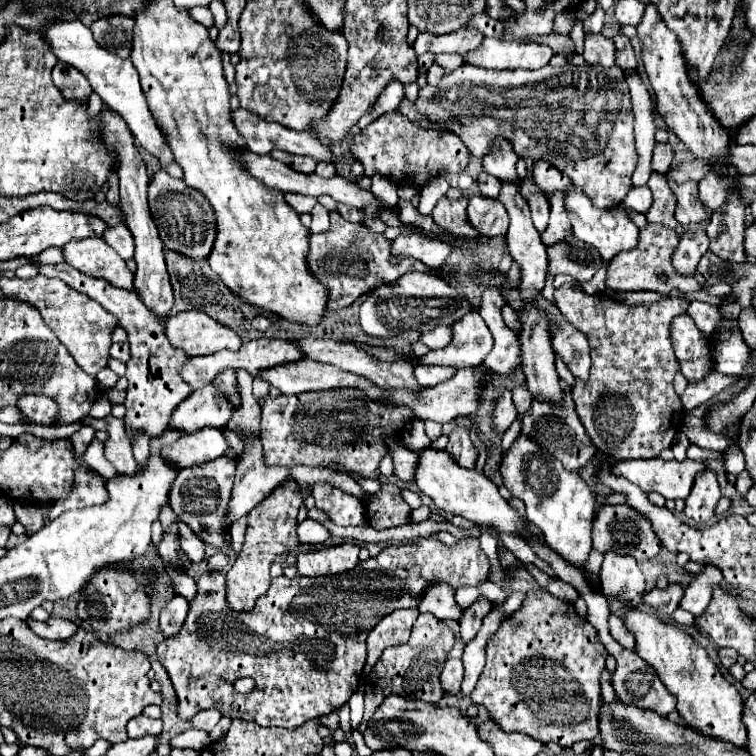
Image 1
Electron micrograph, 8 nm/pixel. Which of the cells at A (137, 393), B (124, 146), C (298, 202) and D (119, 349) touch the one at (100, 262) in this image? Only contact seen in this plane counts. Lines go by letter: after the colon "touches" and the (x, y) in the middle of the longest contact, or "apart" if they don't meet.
A: touches (98, 277)
B: touches (134, 282)
C: apart
D: apart

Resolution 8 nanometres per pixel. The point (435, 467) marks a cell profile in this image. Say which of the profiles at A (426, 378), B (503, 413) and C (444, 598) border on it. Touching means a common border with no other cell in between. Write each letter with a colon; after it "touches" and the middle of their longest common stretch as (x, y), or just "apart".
A: apart
B: apart
C: apart

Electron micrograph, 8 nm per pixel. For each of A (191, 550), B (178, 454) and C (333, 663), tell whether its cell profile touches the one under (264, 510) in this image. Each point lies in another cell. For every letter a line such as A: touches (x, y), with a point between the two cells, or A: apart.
A: apart
B: apart
C: touches (253, 605)

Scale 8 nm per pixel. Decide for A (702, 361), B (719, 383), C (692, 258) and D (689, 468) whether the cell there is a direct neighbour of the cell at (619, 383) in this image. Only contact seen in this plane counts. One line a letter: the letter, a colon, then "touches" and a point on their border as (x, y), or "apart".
A: touches (671, 341)
B: touches (681, 404)
C: apart
D: touches (635, 458)

